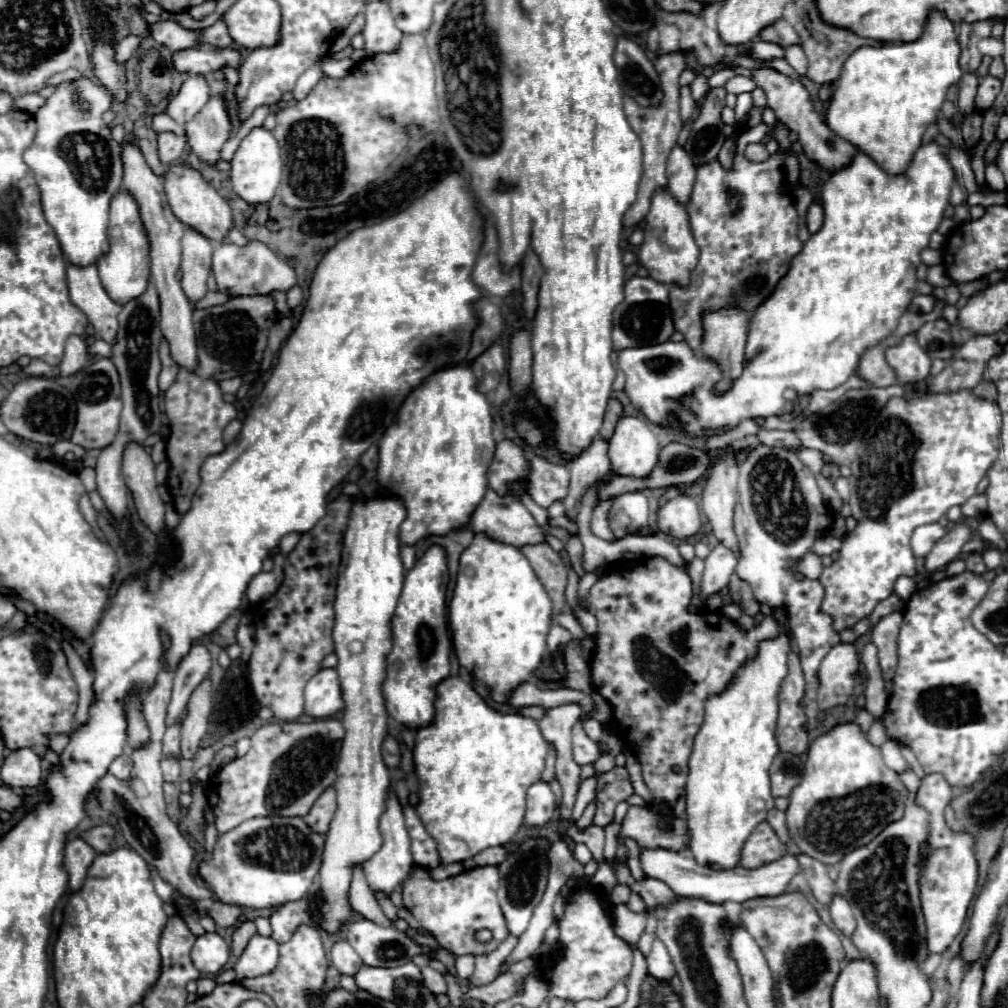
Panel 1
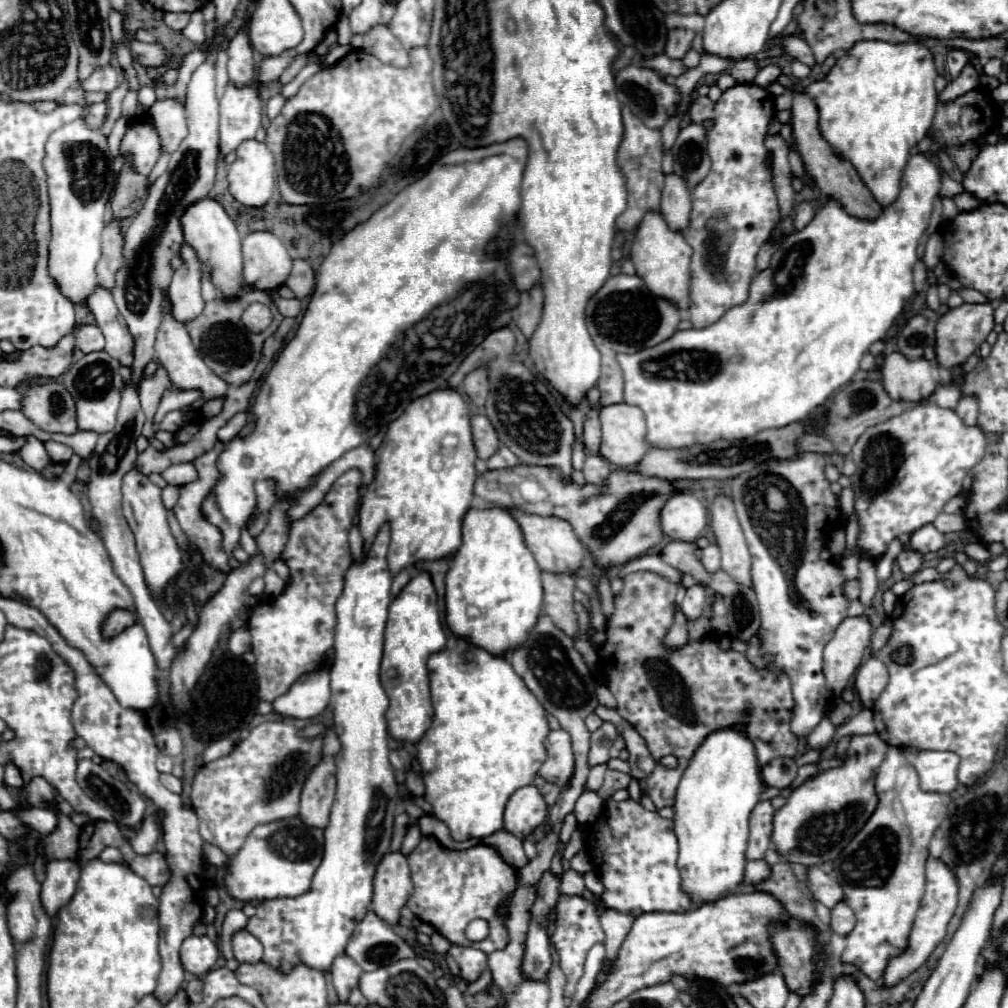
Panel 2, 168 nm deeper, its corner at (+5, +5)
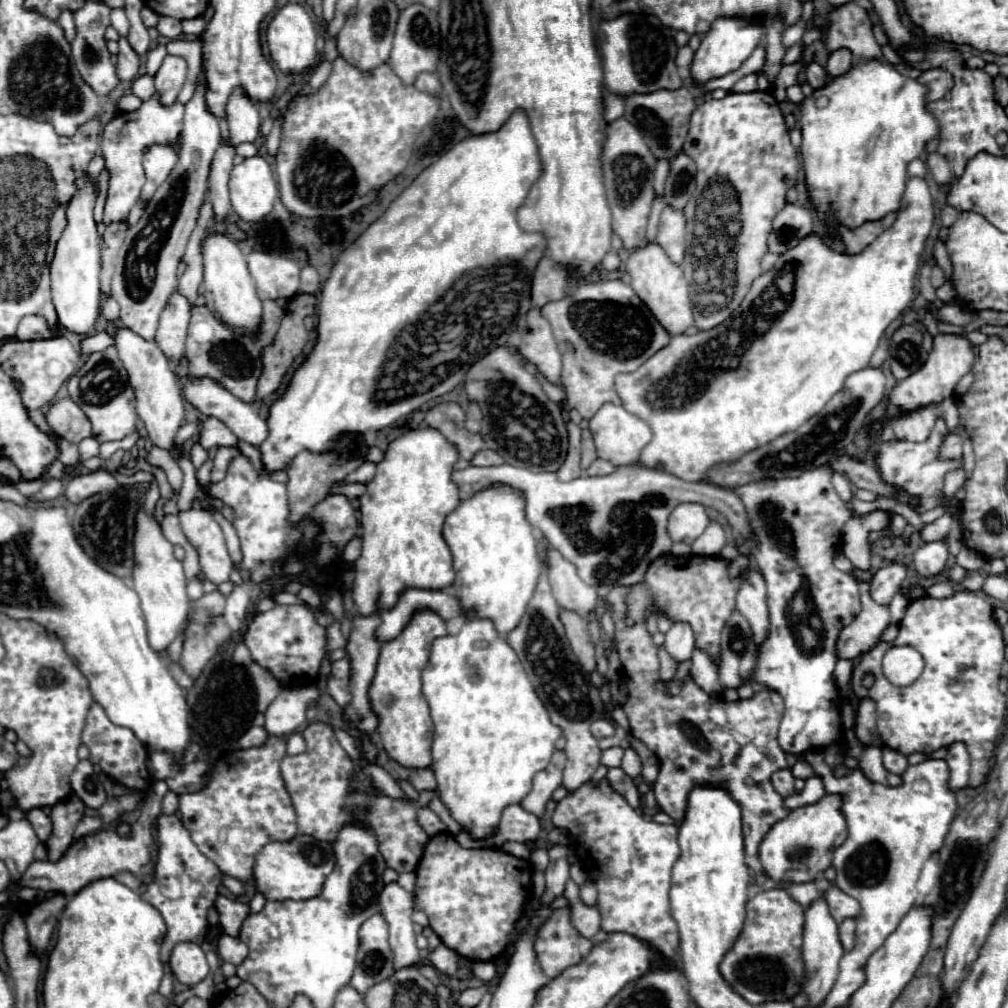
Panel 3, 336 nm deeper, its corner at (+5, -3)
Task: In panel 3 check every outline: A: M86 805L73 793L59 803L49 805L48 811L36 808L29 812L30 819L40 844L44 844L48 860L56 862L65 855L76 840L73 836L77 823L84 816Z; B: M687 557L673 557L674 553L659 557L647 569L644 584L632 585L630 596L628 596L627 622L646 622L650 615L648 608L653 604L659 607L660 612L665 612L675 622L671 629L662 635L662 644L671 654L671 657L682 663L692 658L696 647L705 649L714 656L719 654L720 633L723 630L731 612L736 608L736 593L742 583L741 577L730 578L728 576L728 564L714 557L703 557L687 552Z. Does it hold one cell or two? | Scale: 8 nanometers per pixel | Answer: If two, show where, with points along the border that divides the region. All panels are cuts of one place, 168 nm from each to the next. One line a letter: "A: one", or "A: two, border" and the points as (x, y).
A: two, border (48, 811), (47, 813), (51, 821), (51, 832), (44, 841), (44, 844)
B: two, border (675, 622), (677, 620), (685, 620), (690, 624), (696, 646)

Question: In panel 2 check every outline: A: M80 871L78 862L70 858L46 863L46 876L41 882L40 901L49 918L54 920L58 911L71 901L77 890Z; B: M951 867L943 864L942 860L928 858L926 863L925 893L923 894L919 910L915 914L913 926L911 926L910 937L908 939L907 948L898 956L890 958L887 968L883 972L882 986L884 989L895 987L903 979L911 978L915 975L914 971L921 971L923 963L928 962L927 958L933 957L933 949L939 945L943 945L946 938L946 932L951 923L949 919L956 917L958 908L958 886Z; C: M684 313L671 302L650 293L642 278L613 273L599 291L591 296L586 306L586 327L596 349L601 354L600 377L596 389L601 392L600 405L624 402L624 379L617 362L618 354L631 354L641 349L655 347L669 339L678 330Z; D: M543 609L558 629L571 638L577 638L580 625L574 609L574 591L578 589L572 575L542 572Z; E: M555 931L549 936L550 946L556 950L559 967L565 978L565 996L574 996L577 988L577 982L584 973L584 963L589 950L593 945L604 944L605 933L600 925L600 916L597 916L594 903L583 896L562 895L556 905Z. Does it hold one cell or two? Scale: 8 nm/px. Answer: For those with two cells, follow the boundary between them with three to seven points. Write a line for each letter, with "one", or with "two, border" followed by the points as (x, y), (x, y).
A: one
B: one
C: one
D: one
E: one

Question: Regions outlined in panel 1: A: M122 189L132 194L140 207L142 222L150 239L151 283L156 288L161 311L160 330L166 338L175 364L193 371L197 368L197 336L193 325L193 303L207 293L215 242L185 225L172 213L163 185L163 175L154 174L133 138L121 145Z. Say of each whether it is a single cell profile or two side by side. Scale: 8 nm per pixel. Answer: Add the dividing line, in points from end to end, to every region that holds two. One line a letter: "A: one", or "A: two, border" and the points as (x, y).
A: two, border (185, 225), (180, 240), (178, 275), (181, 287), (192, 303)

